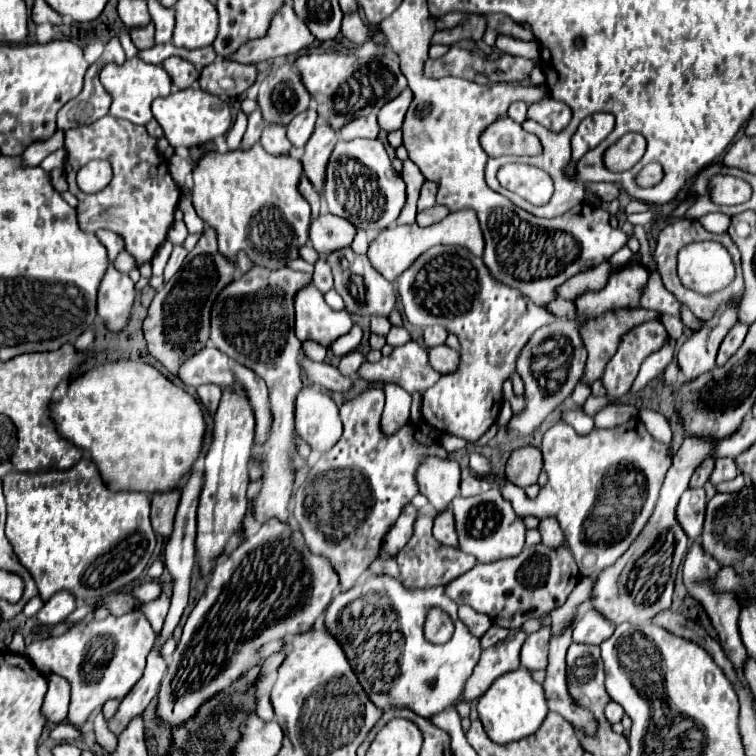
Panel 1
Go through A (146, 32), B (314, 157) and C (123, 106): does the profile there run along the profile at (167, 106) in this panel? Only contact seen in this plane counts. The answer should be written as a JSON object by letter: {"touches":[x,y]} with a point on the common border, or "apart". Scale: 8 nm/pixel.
{"A":"apart","B":"apart","C":{"touches":[155,99]}}

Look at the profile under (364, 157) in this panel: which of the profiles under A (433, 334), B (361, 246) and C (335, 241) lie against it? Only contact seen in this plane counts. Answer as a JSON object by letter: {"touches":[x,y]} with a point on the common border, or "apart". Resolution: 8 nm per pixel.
{"A":"apart","B":{"touches":[364,230]},"C":{"touches":[341,217]}}

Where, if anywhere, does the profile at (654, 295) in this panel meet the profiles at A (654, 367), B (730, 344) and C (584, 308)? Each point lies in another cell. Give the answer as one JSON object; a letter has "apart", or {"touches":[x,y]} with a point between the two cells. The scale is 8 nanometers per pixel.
{"A":"apart","B":"apart","C":{"touches":[641,287]}}

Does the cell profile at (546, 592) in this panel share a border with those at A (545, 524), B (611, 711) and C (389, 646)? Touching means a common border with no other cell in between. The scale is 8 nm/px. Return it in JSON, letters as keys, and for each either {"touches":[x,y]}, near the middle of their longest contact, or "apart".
{"A":{"touches":[551,546]},"B":"apart","C":{"touches":[449,596]}}

